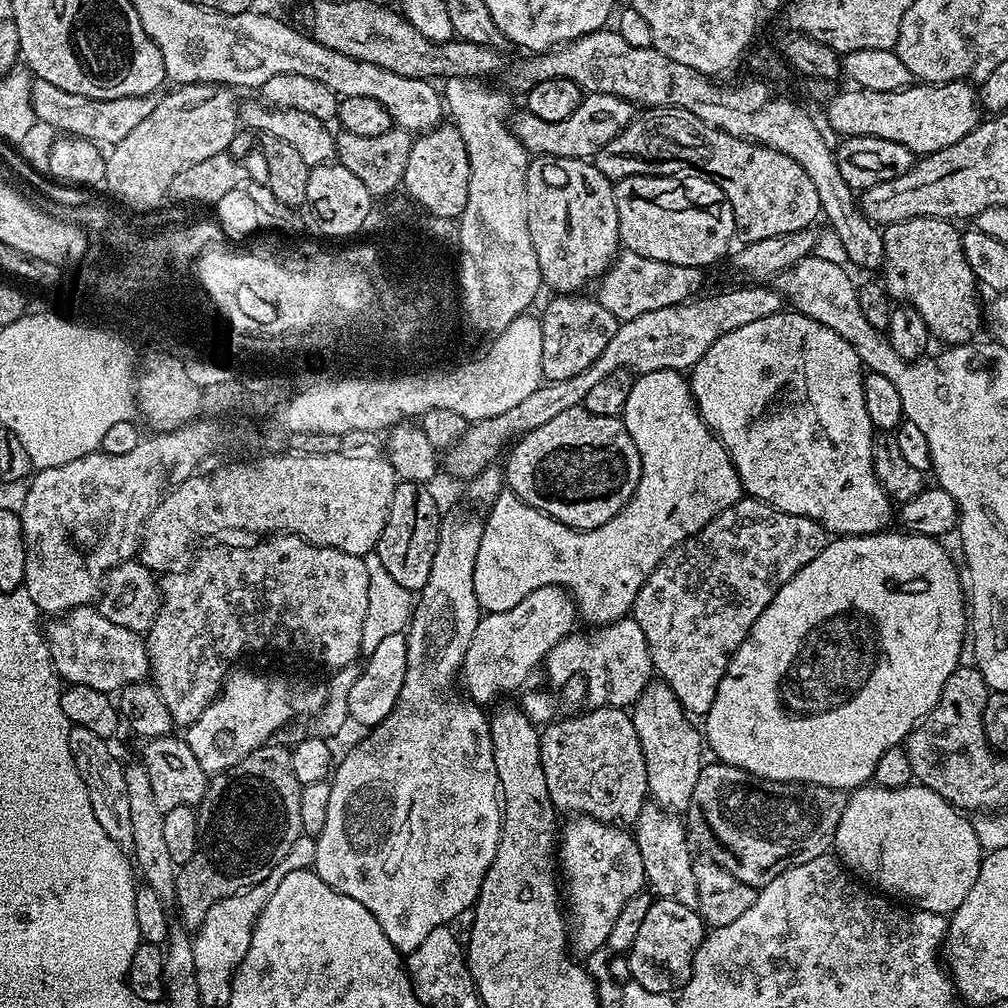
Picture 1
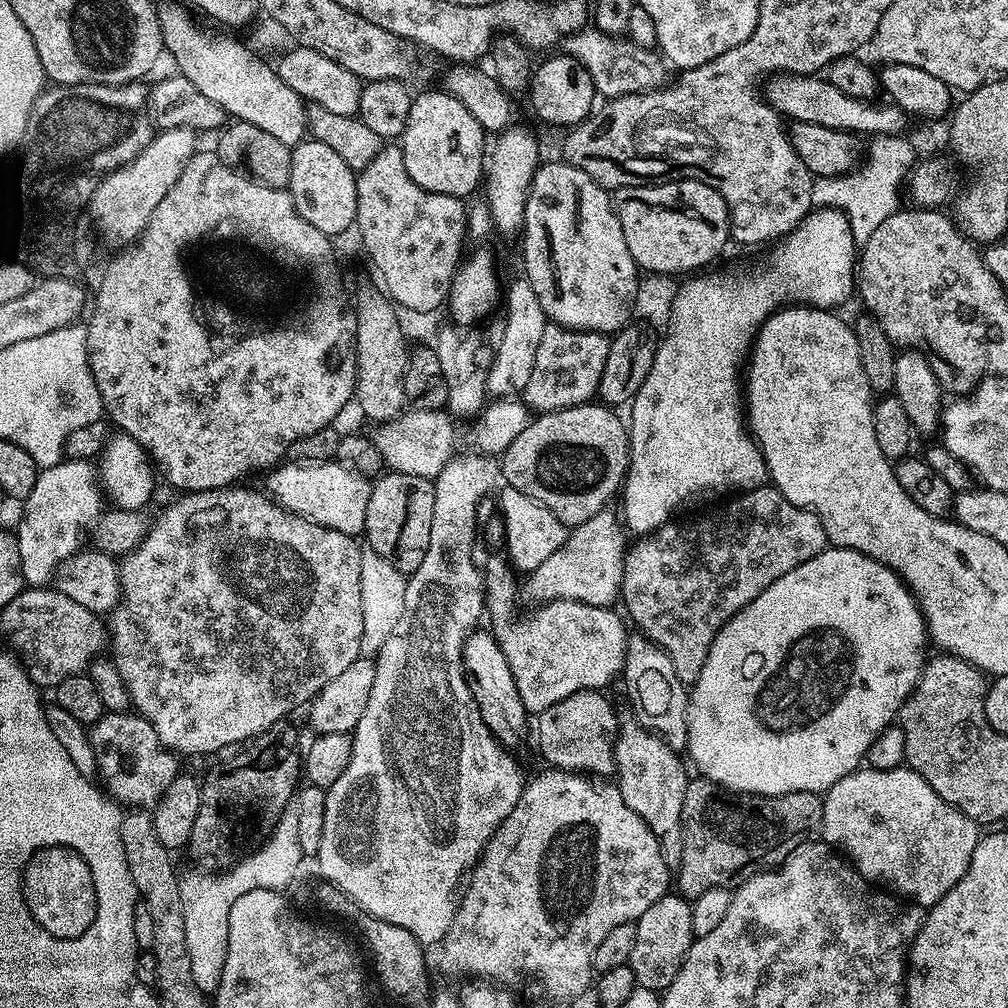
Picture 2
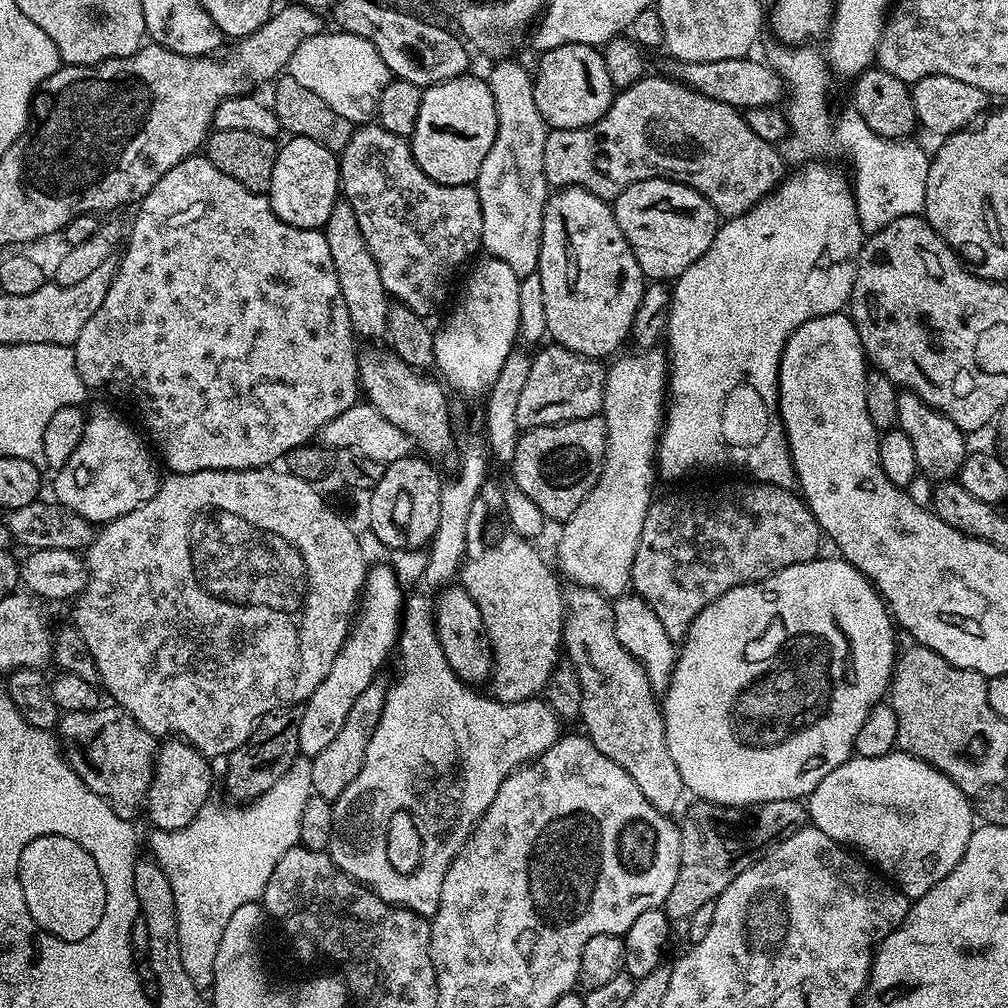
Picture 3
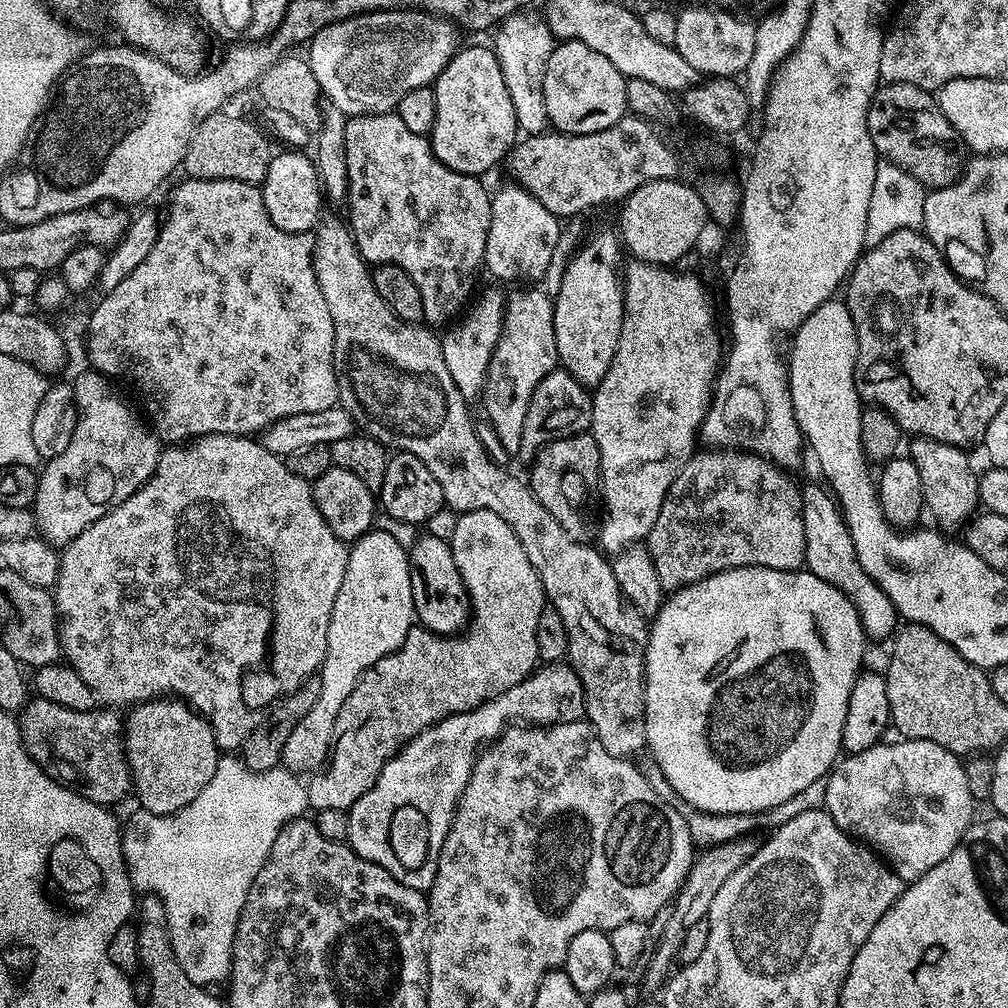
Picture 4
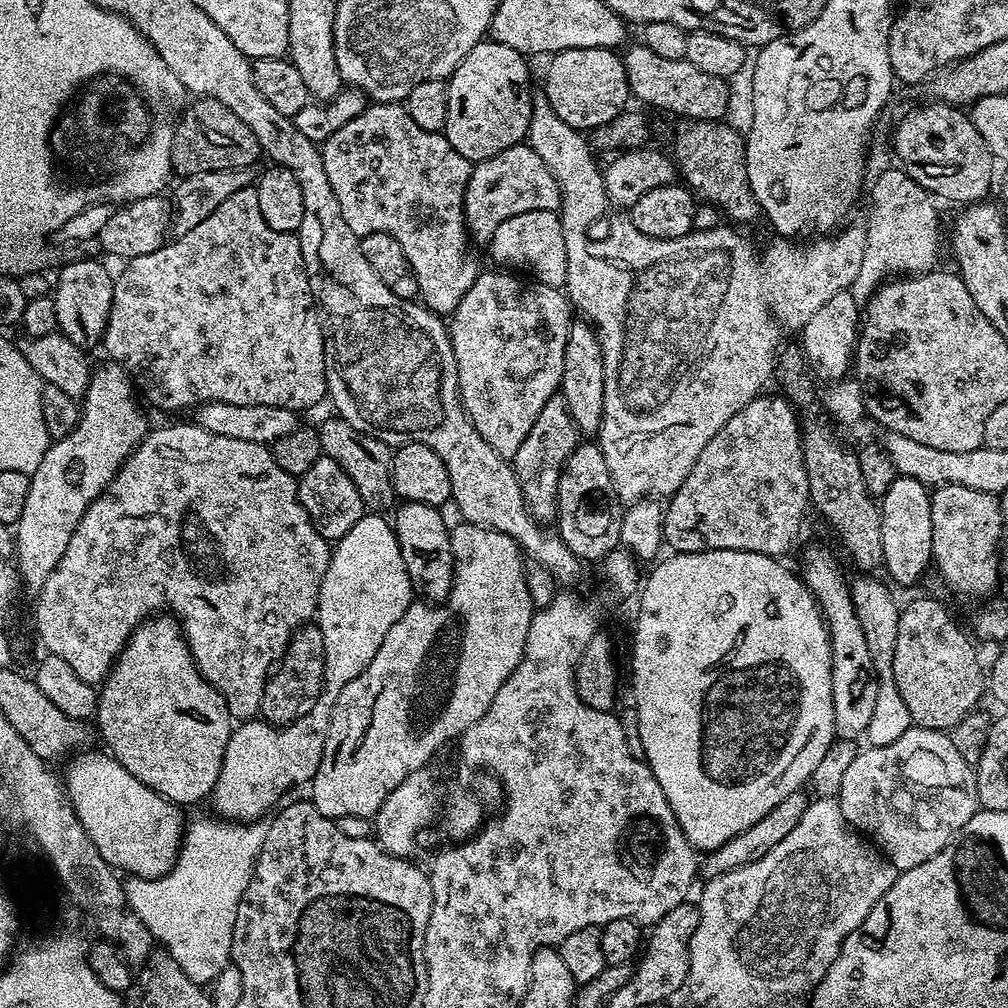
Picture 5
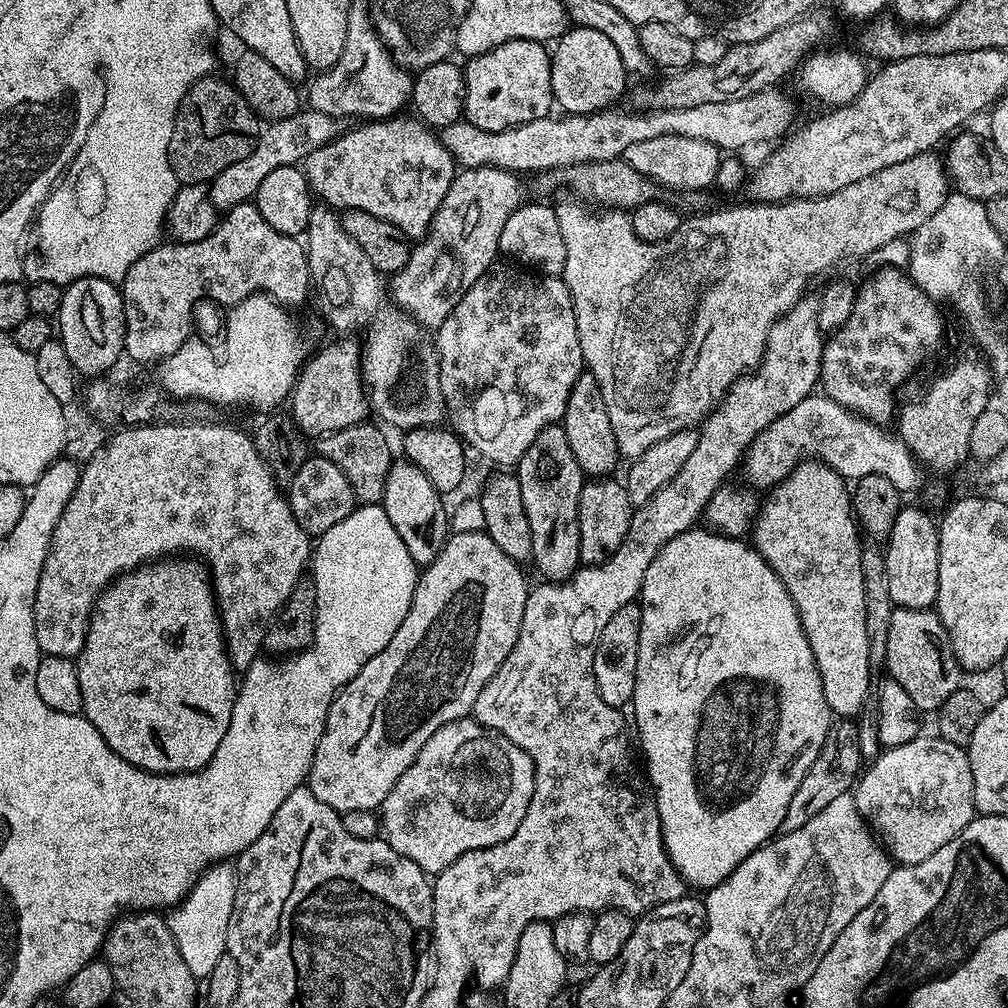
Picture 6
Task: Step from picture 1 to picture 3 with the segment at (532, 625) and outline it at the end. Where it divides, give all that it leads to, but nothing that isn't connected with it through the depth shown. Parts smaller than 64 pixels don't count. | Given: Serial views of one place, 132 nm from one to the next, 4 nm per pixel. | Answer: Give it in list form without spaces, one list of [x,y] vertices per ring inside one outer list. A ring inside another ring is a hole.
[[[653,346],[643,350],[633,351],[633,356],[624,356],[620,354],[607,365],[608,377],[606,378],[606,390],[604,391],[604,407],[602,415],[606,422],[606,434],[608,441],[606,442],[606,458],[602,466],[602,474],[598,478],[598,482],[594,486],[594,490],[590,490],[590,494],[586,494],[586,498],[582,502],[582,506],[578,506],[578,510],[574,510],[574,514],[569,520],[563,521],[560,532],[560,541],[556,544],[556,560],[560,563],[559,571],[572,579],[573,585],[582,588],[593,588],[602,593],[603,596],[615,598],[623,596],[629,591],[632,583],[632,567],[634,566],[634,554],[638,554],[638,538],[642,538],[642,522],[646,522],[646,514],[648,507],[652,505],[654,493],[652,493],[652,483],[658,480],[658,469],[656,467],[656,446],[660,439],[660,429],[664,427],[664,414],[666,411],[666,397],[668,395],[668,357],[659,347]]]

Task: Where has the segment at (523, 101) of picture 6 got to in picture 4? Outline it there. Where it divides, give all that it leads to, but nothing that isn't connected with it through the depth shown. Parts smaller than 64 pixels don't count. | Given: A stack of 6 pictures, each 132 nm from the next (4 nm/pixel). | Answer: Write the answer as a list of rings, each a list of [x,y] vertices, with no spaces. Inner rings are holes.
[[[476,44],[473,48],[461,47],[452,61],[440,71],[434,81],[436,117],[430,133],[432,153],[450,170],[483,177],[496,163],[511,153],[518,140],[514,102],[510,102],[510,90],[506,90],[506,78],[502,78],[502,66],[491,47]]]

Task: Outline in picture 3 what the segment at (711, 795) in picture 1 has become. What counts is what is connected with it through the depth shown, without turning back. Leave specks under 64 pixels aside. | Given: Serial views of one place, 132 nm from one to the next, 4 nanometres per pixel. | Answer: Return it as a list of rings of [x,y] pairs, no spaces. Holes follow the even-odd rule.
[[[803,799],[775,800],[757,804],[715,804],[709,800],[696,800],[688,808],[684,821],[679,821],[680,865],[678,878],[662,906],[668,919],[686,922],[694,910],[711,904],[722,890],[738,878],[752,864],[757,854],[802,830],[809,823],[808,809]],[[764,848],[764,849],[763,849]],[[756,852],[756,853],[755,853]]]

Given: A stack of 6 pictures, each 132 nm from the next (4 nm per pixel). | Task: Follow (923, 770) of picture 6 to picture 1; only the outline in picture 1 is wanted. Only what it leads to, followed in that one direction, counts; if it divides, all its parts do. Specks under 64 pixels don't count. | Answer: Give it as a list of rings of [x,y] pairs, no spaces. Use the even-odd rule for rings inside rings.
[[[915,782],[904,788],[861,786],[855,789],[846,802],[846,810],[842,810],[834,848],[845,869],[871,885],[877,893],[900,902],[917,900],[920,910],[943,914],[962,906],[966,894],[970,894],[970,886],[974,886],[978,878],[982,859],[975,823],[961,809],[934,794],[934,790]]]

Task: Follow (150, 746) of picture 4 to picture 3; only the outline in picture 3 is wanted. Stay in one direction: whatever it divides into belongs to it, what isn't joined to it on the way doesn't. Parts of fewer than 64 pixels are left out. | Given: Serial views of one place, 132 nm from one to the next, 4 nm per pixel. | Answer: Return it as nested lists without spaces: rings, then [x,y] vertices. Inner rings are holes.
[[[168,738],[159,745],[156,754],[156,765],[148,791],[146,816],[152,819],[152,828],[169,832],[182,830],[182,826],[190,826],[202,810],[202,806],[209,803],[212,792],[212,776],[214,768],[209,757],[204,756],[194,745],[185,744],[179,738]]]

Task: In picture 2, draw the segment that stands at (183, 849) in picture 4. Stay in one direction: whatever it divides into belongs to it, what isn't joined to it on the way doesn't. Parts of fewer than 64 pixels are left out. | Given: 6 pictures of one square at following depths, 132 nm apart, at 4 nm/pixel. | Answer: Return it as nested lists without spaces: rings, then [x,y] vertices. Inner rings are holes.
[[[290,806],[281,814],[280,821],[276,823],[276,829],[272,832],[270,839],[259,845],[255,850],[249,852],[235,866],[229,867],[227,870],[204,870],[208,872],[192,872],[189,876],[186,876],[186,874],[180,876],[182,914],[186,922],[186,954],[190,954],[190,974],[194,974],[194,982],[198,986],[198,990],[202,990],[206,994],[215,994],[218,990],[218,982],[222,982],[222,966],[226,966],[226,950],[228,949],[228,939],[230,938],[230,906],[234,906],[234,902],[238,902],[238,898],[242,898],[242,894],[250,894],[250,890],[262,890],[263,888],[284,890],[284,887],[295,878],[296,871],[300,868],[300,860],[302,861],[302,853],[298,846],[298,814],[296,813],[295,807]]]

